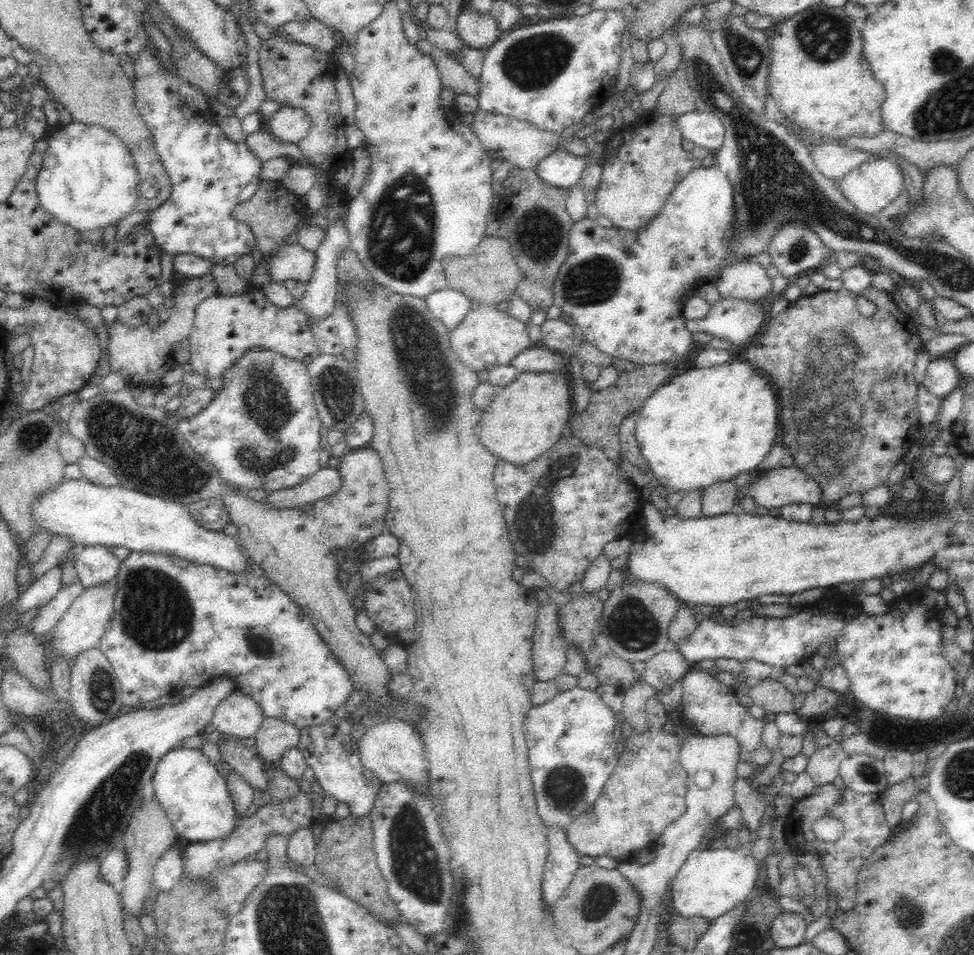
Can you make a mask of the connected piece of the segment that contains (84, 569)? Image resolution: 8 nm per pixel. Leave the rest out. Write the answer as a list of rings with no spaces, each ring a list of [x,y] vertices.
[[[105,545],[84,547],[76,556],[75,569],[82,590],[103,587],[116,579],[120,560]]]

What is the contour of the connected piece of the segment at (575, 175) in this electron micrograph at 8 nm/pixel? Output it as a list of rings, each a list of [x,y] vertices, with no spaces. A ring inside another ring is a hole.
[[[556,149],[538,163],[535,171],[549,186],[568,190],[579,184],[586,165],[586,157]]]

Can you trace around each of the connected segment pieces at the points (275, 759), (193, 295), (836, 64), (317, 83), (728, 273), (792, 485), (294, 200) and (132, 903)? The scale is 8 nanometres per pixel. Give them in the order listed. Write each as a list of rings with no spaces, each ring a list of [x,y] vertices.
[[[264,719],[255,734],[255,752],[264,765],[277,765],[284,753],[297,748],[300,731],[284,719]]]
[[[210,273],[200,277],[186,278],[183,294],[174,296],[174,306],[172,306],[170,317],[164,323],[160,323],[156,330],[151,330],[148,322],[144,322],[140,326],[136,326],[136,328],[120,323],[118,320],[114,323],[104,322],[109,341],[107,350],[110,371],[119,374],[119,378],[125,379],[126,385],[130,387],[144,389],[160,383],[164,374],[175,365],[173,356],[175,345],[190,336],[197,305],[202,300],[217,293],[216,282]]]
[[[818,3],[792,18],[777,23],[774,36],[769,40],[771,66],[767,80],[768,94],[778,109],[797,126],[826,138],[844,136],[874,136],[882,131],[880,104],[884,102],[884,85],[870,70],[862,52],[862,33],[854,19],[840,8]]]
[[[273,34],[270,40],[264,40],[259,50],[259,66],[263,77],[265,98],[275,100],[282,105],[301,108],[308,113],[311,127],[308,134],[297,142],[303,152],[303,160],[313,162],[318,168],[317,175],[324,173],[326,201],[332,205],[327,213],[327,220],[336,220],[342,212],[347,212],[349,199],[344,194],[344,186],[336,185],[334,175],[343,166],[352,163],[352,152],[346,145],[344,128],[347,126],[340,115],[340,99],[334,87],[337,70],[329,53],[320,52],[308,45],[296,44],[282,35]]]
[[[744,261],[722,270],[715,281],[720,300],[758,302],[771,293],[766,269],[756,261]]]
[[[796,465],[765,470],[754,482],[746,483],[740,489],[741,496],[753,498],[756,506],[764,507],[771,513],[789,504],[818,505],[820,485],[801,471]]]
[[[262,180],[254,194],[244,201],[238,203],[232,216],[241,223],[246,223],[254,238],[255,246],[261,254],[270,258],[270,254],[276,251],[292,234],[298,220],[306,213],[305,202],[299,195],[291,193],[279,180]]]
[[[154,799],[146,800],[139,808],[136,816],[132,819],[129,827],[124,832],[122,851],[126,855],[128,870],[122,881],[124,887],[119,893],[122,914],[126,917],[139,918],[144,915],[145,901],[151,896],[153,887],[153,874],[158,859],[177,841],[172,822],[167,818],[160,804]]]

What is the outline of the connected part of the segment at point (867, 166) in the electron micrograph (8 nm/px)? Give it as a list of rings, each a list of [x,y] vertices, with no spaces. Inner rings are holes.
[[[876,158],[853,168],[837,187],[856,209],[874,216],[904,190],[900,167],[892,160]]]

